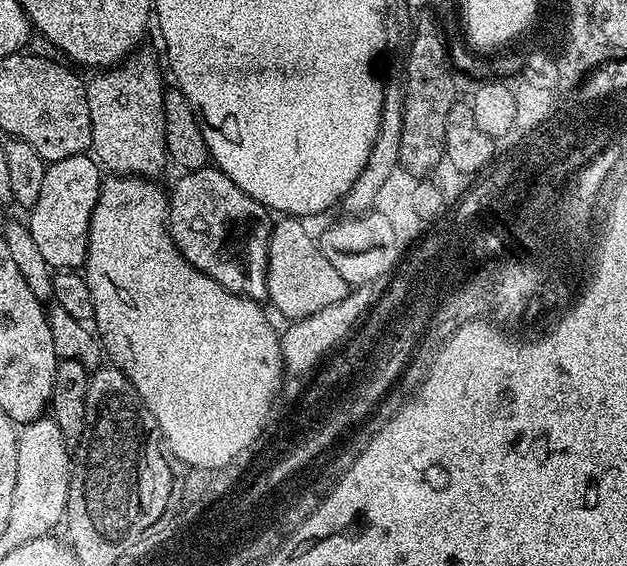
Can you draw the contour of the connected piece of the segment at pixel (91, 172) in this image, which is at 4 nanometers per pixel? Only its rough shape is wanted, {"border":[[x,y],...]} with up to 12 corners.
{"border":[[90,154],[47,167],[29,209],[50,269],[85,265],[103,169]]}

